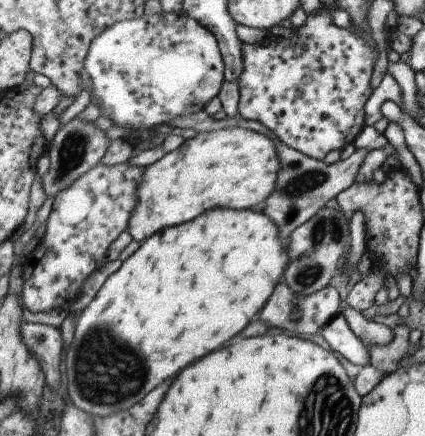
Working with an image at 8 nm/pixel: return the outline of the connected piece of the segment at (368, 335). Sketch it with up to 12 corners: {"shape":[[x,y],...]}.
{"shape":[[358,310],[342,315],[350,331],[363,343],[383,346],[392,329],[364,319]]}

